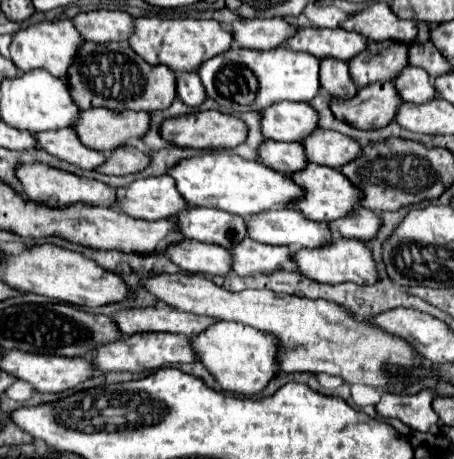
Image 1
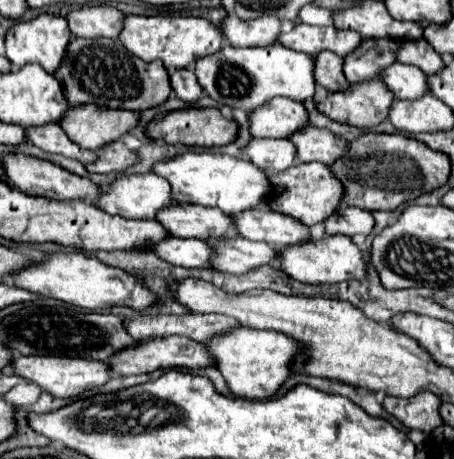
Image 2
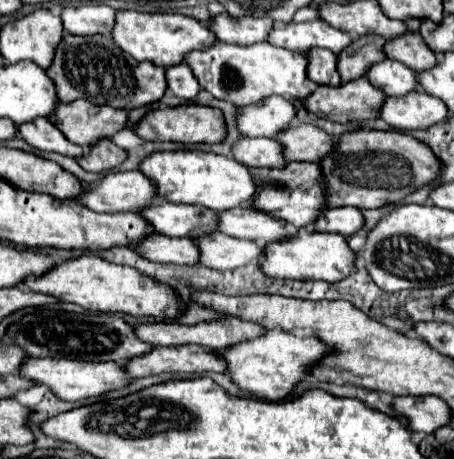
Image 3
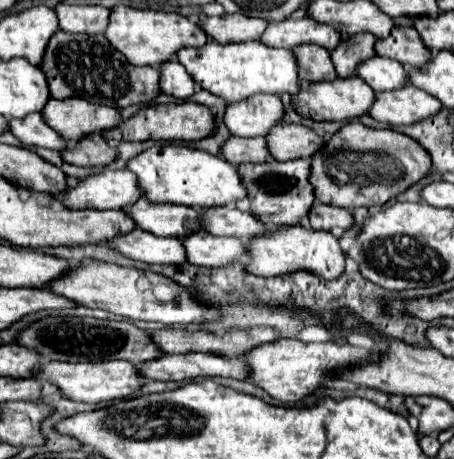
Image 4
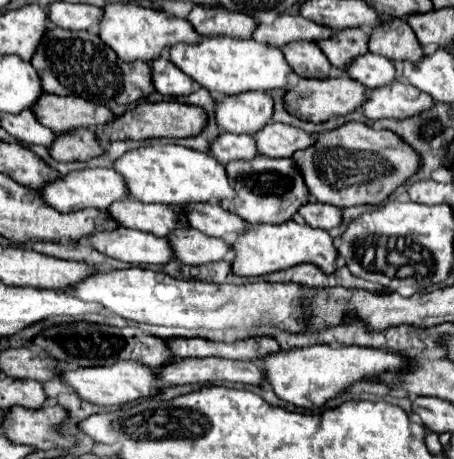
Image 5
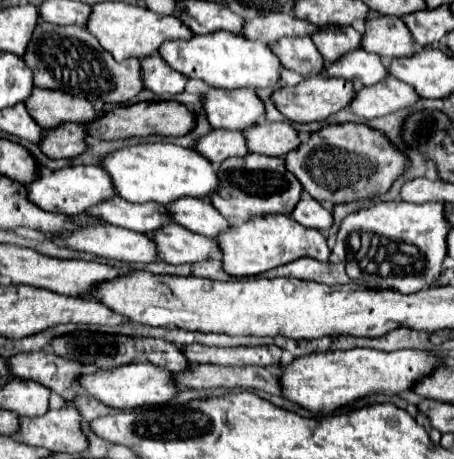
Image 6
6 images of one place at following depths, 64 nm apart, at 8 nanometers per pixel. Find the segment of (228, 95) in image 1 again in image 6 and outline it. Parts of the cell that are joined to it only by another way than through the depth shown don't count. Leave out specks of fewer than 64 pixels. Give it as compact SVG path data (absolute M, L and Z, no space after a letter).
M214 32L194 36L192 40L170 40L160 46L160 56L178 72L188 78L198 78L210 88L268 88L278 84L282 64L274 52L260 40L246 40L230 32Z

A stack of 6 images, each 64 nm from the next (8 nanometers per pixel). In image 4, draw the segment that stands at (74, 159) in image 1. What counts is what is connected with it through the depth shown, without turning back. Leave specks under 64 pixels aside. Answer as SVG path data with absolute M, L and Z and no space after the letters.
M28 114L22 120L10 120L10 132L24 146L42 146L58 152L64 152L64 148L68 148L66 140L58 132L54 132L54 128L44 124L44 118L40 114Z

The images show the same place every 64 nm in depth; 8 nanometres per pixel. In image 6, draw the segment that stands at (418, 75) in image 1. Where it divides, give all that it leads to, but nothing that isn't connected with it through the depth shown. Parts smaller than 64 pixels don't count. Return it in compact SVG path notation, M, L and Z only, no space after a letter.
M364 50L342 56L336 64L330 64L326 72L328 76L340 76L350 80L356 88L378 84L380 80L386 80L386 76L390 76L388 66L382 62L380 56L368 54Z

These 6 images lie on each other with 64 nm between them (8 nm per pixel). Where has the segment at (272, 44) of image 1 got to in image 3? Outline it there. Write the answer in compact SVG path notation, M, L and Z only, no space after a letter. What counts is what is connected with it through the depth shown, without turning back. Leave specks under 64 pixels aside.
M226 12L214 18L212 32L220 42L248 46L256 42L264 42L268 32L272 32L274 22L268 18L232 18Z

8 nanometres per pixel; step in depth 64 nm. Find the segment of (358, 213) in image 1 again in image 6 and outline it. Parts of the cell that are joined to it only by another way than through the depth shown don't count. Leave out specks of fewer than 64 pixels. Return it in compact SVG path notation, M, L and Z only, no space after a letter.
M308 194L302 196L302 200L298 202L298 206L292 212L292 218L296 222L300 222L302 226L316 228L316 230L324 230L324 228L330 228L334 224L332 210L324 208L320 202L310 198Z

